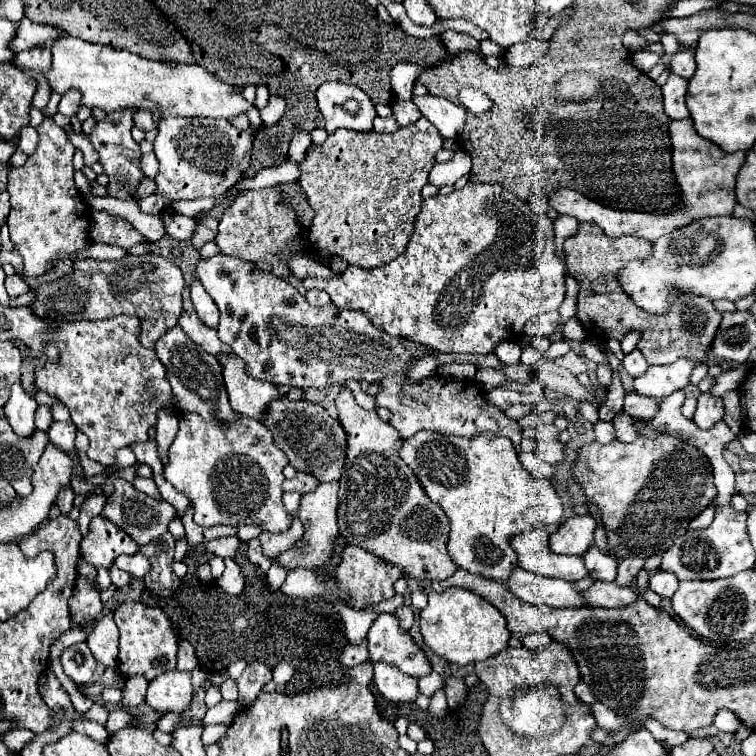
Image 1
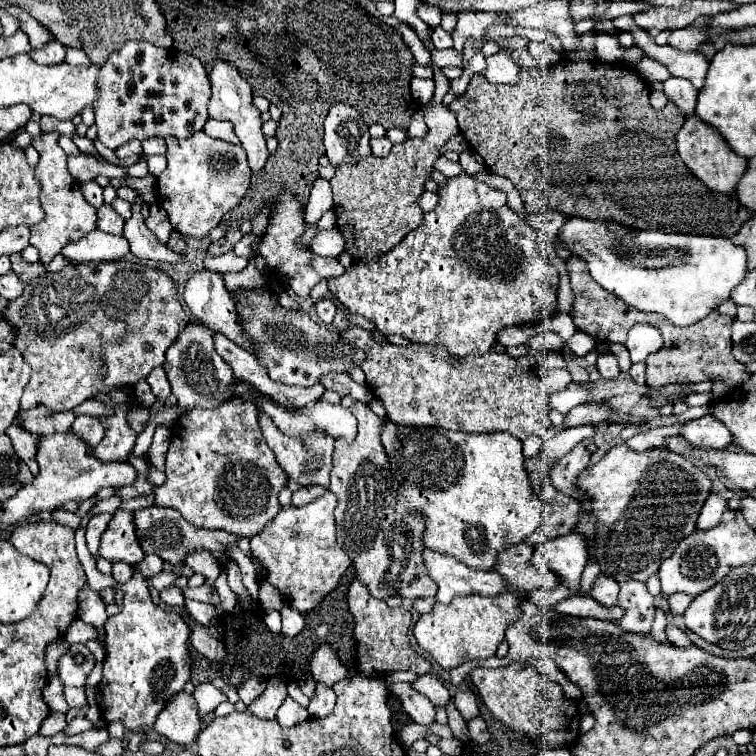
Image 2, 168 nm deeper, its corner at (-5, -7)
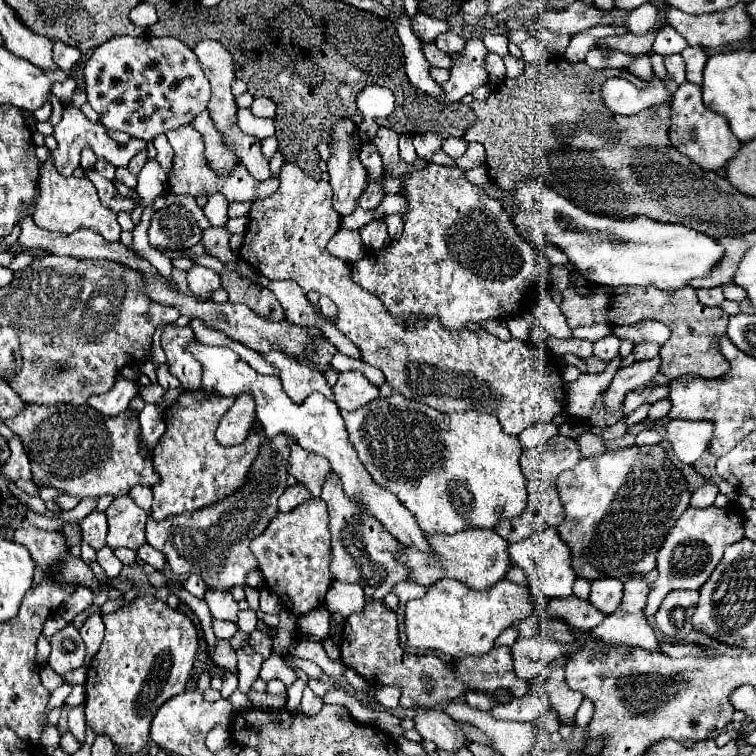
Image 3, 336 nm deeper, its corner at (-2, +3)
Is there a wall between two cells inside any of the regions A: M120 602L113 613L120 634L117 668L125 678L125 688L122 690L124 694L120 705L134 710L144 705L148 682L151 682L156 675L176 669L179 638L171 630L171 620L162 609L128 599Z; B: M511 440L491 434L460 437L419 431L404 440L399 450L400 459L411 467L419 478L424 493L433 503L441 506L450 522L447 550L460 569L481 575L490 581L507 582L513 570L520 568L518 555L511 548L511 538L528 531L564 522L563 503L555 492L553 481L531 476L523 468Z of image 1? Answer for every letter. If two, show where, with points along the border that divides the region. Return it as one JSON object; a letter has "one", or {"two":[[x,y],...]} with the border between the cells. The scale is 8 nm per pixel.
{"A":{"two":[[125,680],[132,675],[141,674],[148,681]]},"B":"one"}

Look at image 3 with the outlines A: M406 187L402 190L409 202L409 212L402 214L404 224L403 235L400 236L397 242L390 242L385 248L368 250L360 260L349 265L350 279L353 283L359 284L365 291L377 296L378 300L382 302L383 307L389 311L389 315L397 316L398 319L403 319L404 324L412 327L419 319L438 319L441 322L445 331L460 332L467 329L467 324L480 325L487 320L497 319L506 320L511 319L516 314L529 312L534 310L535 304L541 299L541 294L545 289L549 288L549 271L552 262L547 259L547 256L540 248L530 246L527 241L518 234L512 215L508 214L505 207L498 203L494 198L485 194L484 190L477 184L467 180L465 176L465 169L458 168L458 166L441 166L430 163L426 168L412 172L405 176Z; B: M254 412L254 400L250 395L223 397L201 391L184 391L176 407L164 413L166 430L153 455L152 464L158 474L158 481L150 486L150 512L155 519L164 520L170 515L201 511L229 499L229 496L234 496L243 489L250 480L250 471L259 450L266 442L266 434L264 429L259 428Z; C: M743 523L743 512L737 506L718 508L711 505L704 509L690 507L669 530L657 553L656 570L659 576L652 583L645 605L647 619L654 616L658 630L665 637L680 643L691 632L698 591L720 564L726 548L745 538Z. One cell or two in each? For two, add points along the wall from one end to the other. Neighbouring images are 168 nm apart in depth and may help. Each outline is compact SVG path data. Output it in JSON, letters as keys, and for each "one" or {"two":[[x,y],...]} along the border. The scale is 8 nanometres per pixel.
{"A":"one","B":{"two":[[236,397],[220,418],[214,431],[214,437],[225,445],[240,443],[255,421]]},"C":{"two":[[698,590],[673,589],[669,591],[662,599],[654,615]]}}

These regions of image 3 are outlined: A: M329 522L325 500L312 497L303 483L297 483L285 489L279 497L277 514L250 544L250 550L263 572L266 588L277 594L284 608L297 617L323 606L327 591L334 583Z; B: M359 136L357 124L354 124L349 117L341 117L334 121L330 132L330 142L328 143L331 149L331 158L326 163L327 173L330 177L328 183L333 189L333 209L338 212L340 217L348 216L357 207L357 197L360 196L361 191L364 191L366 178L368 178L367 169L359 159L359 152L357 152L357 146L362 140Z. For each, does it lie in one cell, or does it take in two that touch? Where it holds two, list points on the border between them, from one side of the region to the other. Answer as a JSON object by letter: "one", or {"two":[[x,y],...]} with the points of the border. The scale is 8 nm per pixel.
{"A":{"two":[[312,497],[309,497],[288,511],[278,511]]},"B":"one"}

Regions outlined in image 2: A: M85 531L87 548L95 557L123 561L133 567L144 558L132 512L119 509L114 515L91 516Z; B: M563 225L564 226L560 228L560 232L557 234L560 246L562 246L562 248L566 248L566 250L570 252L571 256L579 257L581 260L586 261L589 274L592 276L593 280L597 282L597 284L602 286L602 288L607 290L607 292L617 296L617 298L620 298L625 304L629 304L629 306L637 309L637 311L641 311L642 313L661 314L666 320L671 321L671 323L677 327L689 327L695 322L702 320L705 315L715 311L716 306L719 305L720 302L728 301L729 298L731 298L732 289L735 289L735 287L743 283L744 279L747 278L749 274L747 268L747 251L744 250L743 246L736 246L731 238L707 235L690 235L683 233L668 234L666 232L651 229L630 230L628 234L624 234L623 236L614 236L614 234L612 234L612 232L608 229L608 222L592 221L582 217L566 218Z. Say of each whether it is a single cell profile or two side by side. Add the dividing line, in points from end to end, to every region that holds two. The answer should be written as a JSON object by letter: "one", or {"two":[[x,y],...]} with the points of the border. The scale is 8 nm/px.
{"A":{"two":[[112,515],[100,535],[99,556]]},"B":"one"}

